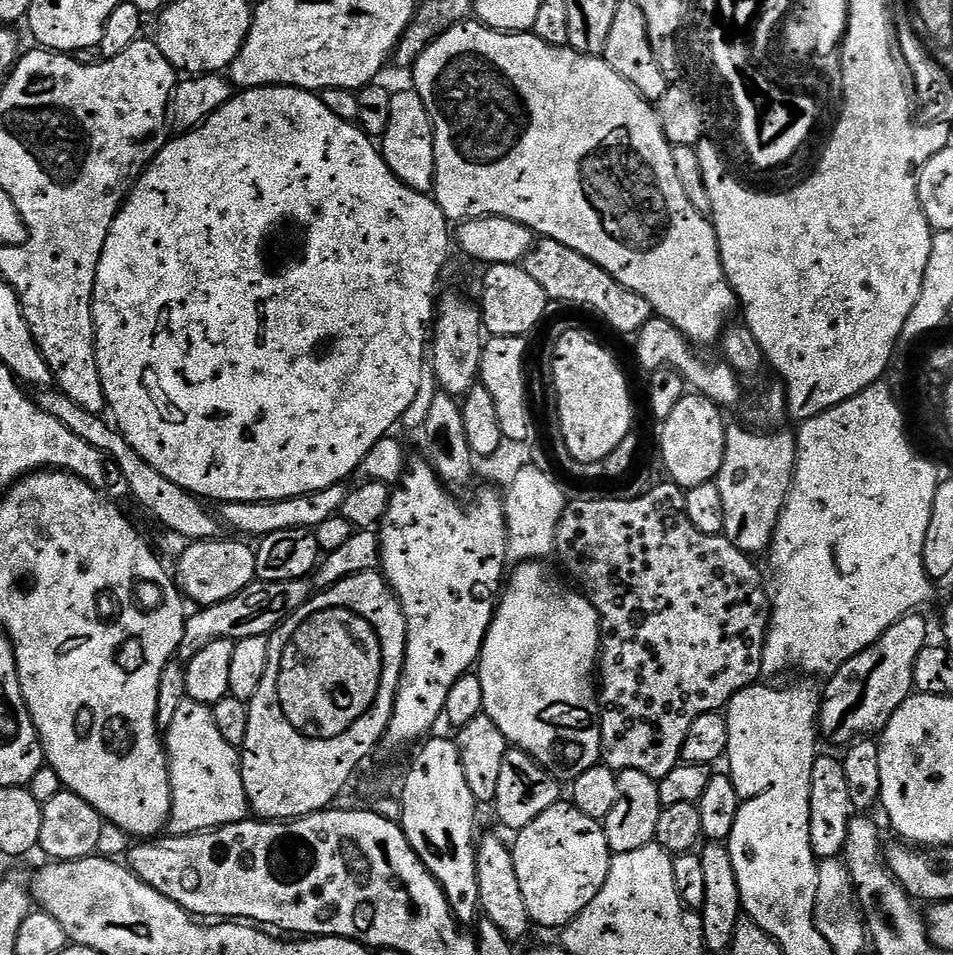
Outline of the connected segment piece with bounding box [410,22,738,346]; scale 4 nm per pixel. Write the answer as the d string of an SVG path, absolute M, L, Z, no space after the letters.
M467 22L454 25L435 41L418 58L410 75L414 83L414 90L426 102L426 110L432 119L434 134L434 154L436 155L436 186L434 199L444 212L449 222L473 220L483 216L501 216L510 218L522 226L526 226L537 237L546 240L557 240L562 246L570 246L570 250L578 250L590 262L602 266L606 274L613 276L619 284L634 290L646 302L650 302L653 313L659 319L670 322L691 340L693 345L715 345L724 334L726 322L733 319L732 311L737 311L738 301L736 292L728 284L728 279L722 266L720 247L711 219L705 213L699 212L686 198L686 190L678 180L678 170L674 168L673 147L669 144L666 134L662 130L660 113L654 107L653 101L647 100L618 70L611 68L603 58L598 56L584 56L580 52L567 46L559 48L553 44L542 42L532 32L494 32L485 24Z

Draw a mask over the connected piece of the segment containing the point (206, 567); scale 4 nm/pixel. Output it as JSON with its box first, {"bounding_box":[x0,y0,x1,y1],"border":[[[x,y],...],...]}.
{"bounding_box":[174,538,256,606],"border":[[[217,538],[215,540],[198,540],[189,543],[187,547],[185,547],[188,549],[181,554],[180,561],[176,564],[176,572],[174,568],[174,579],[177,588],[180,589],[181,593],[183,593],[191,603],[193,600],[193,605],[203,606],[205,604],[226,602],[226,598],[234,598],[234,594],[238,594],[242,590],[246,590],[246,586],[250,586],[256,580],[255,547],[253,547],[251,543],[245,542],[240,538],[232,538],[236,540],[224,539],[225,538]]]}

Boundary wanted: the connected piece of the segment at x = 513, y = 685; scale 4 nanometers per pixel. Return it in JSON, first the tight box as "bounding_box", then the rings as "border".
{"bounding_box":[478,562,602,782],"border":[[[525,562],[517,564],[511,569],[510,579],[503,589],[496,605],[496,614],[492,618],[492,625],[488,627],[488,636],[480,651],[478,661],[478,675],[482,682],[482,702],[484,703],[483,715],[490,717],[494,726],[502,730],[504,737],[508,739],[513,748],[521,748],[526,754],[530,754],[551,776],[561,782],[571,782],[578,779],[586,770],[590,770],[595,764],[601,763],[600,759],[600,709],[602,707],[598,699],[598,661],[600,658],[600,615],[594,610],[587,596],[575,587],[567,588],[560,580],[548,576],[547,563]]]}

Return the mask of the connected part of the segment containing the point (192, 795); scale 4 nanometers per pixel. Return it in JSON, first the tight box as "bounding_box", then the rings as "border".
{"bounding_box":[166,699,250,836],"border":[[[185,699],[174,714],[174,722],[166,730],[166,751],[168,754],[168,773],[172,787],[172,819],[168,821],[167,831],[173,836],[185,836],[195,832],[211,832],[227,824],[236,824],[250,816],[246,790],[242,786],[240,752],[218,731],[214,714],[207,704]]]}

